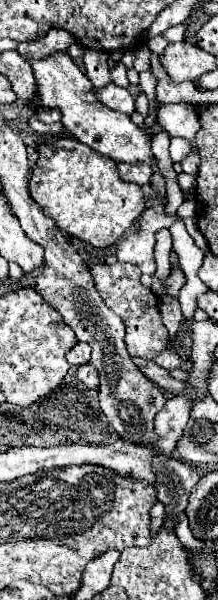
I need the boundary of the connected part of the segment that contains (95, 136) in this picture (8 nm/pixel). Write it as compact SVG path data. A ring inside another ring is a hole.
M56 52L42 60L30 60L30 66L34 70L34 78L38 82L38 94L40 104L54 108L58 106L62 110L62 124L64 128L74 134L76 140L90 146L102 156L108 156L116 162L148 162L152 164L152 150L150 140L144 130L140 130L130 116L118 114L110 108L106 108L96 96L90 86L90 80L86 74L80 72L80 68L72 62L72 58L66 52Z

